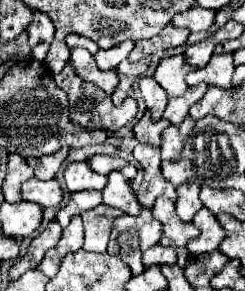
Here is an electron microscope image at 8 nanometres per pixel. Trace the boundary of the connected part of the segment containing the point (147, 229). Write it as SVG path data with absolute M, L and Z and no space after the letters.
M141 210L139 216L121 214L111 230L107 252L123 260L133 274L141 274L145 270L141 262L141 254L159 244L161 238L161 222L153 218L151 210Z

